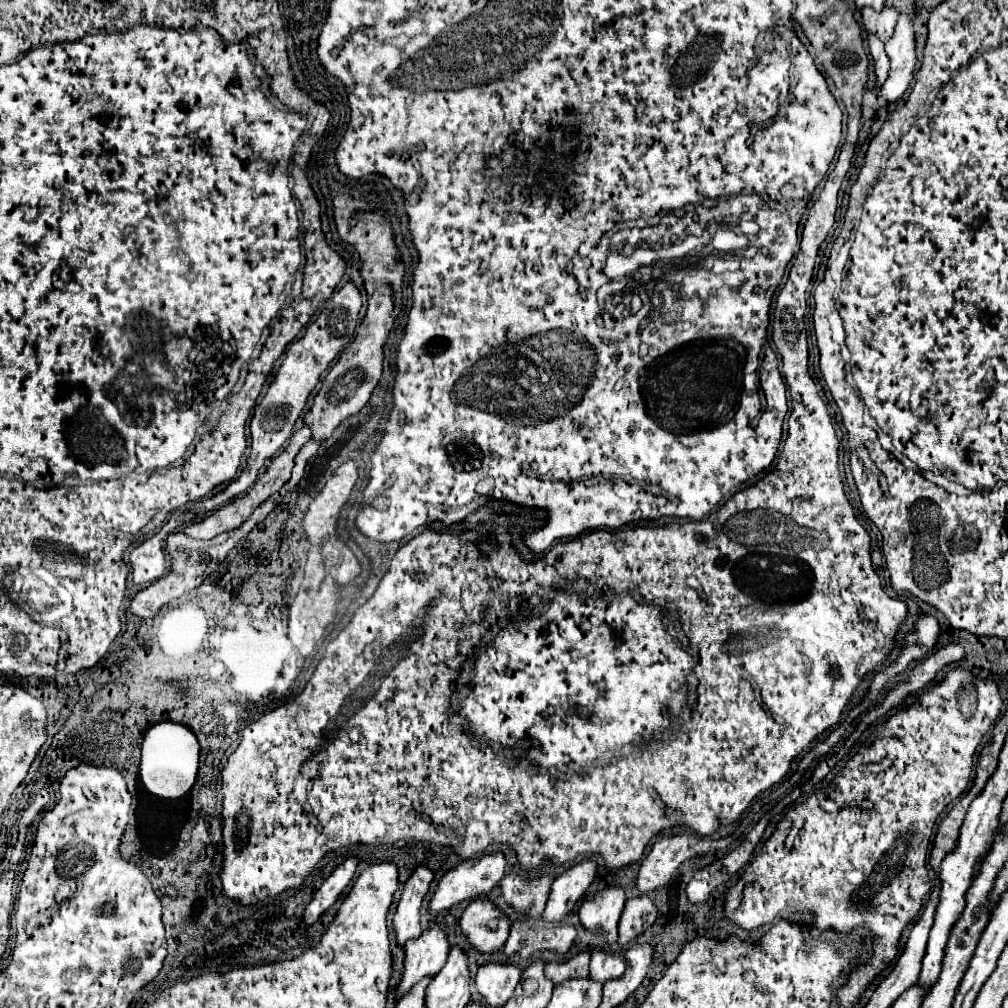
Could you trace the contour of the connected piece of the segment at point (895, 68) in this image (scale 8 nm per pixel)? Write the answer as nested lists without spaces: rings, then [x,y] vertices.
[[[899,15],[897,27],[893,37],[885,43],[885,53],[889,53],[889,77],[883,83],[879,97],[891,105],[897,103],[903,93],[907,91],[911,79],[913,79],[913,69],[917,63],[915,57],[915,33],[913,33],[913,25],[911,19],[907,15]]]

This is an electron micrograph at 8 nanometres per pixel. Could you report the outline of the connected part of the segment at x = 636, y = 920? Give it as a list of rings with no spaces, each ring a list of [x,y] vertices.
[[[633,897],[625,901],[625,909],[619,921],[619,939],[617,945],[625,947],[633,939],[637,939],[645,929],[653,925],[657,919],[657,907],[649,897]]]

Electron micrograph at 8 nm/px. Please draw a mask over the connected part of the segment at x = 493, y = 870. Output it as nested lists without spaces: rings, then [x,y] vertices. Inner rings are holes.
[[[501,853],[467,859],[441,877],[427,911],[447,911],[463,901],[487,895],[501,883],[503,875],[505,857]]]

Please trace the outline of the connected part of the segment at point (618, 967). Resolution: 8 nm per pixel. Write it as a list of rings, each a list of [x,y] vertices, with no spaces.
[[[595,949],[591,955],[591,973],[589,977],[593,977],[593,981],[605,985],[607,981],[613,981],[617,977],[623,977],[625,973],[625,957],[623,951],[601,951]]]

